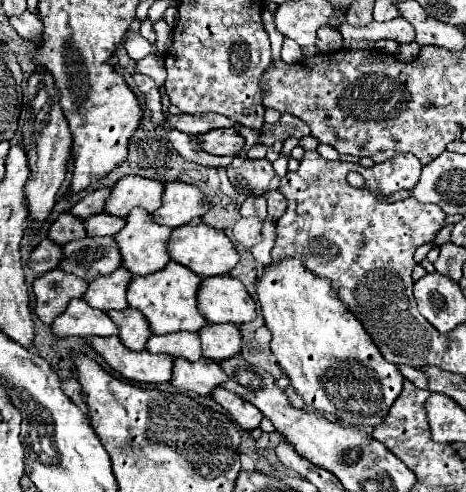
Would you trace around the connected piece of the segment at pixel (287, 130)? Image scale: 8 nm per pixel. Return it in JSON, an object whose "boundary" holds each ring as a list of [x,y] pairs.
{"boundary":[[[284,113],[276,125],[264,123],[260,143],[264,143],[264,145],[270,147],[274,141],[284,141],[284,139],[288,139],[288,137],[302,139],[304,135],[310,135],[310,127],[306,127],[306,125],[302,123],[302,119],[296,119],[294,115],[286,115],[286,113]]]}

